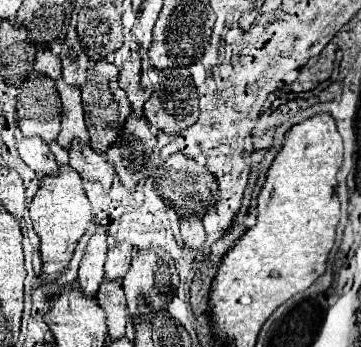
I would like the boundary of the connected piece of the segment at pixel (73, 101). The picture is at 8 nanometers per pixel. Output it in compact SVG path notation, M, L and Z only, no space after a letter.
M57 79L57 91L59 91L61 103L63 103L61 133L59 133L57 141L59 141L63 147L69 147L69 143L71 143L73 139L81 139L81 141L87 143L87 141L89 141L89 133L87 133L85 119L83 119L81 89L63 83L63 79Z

